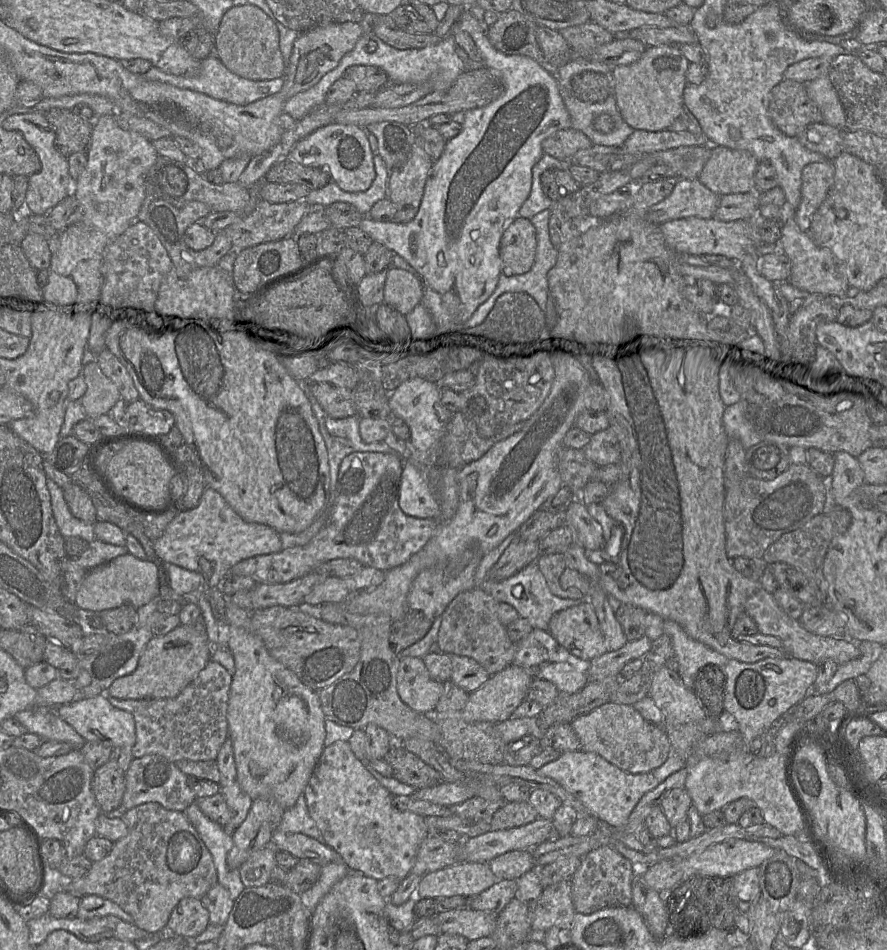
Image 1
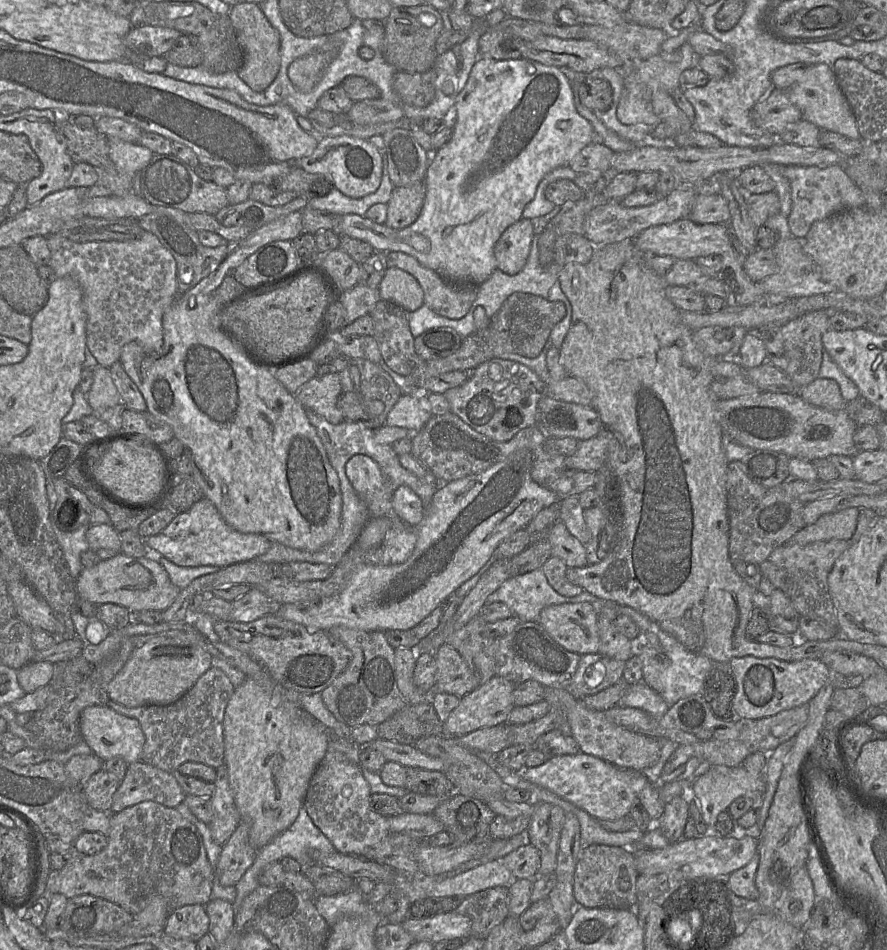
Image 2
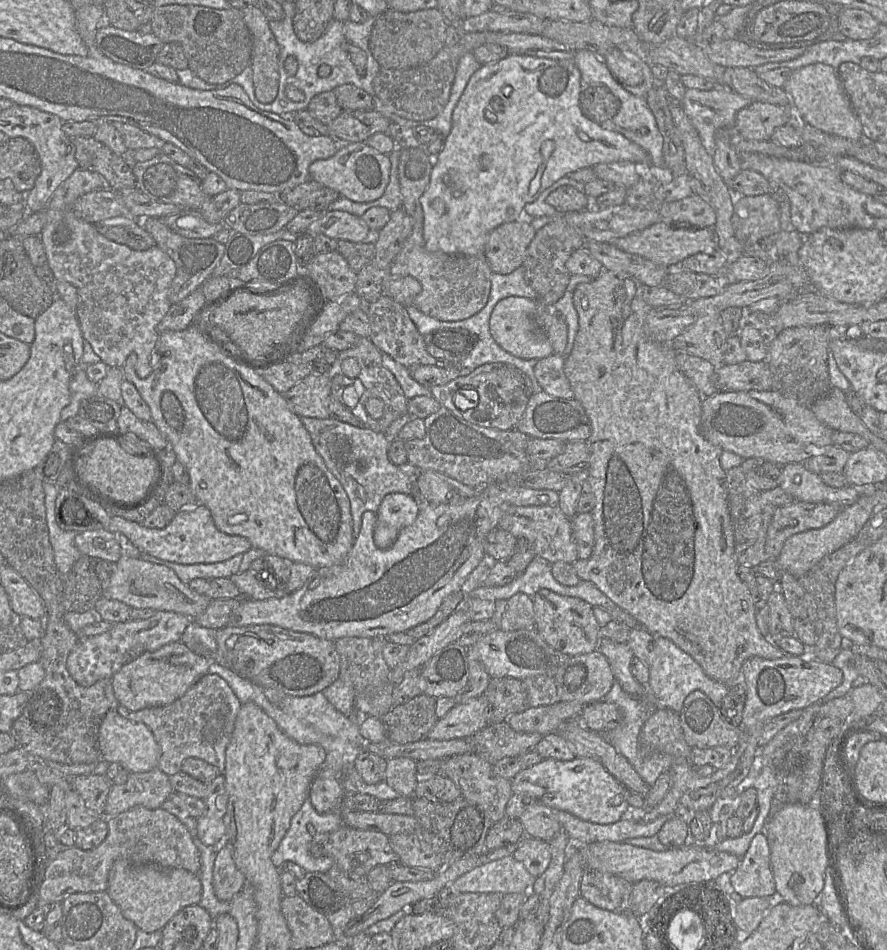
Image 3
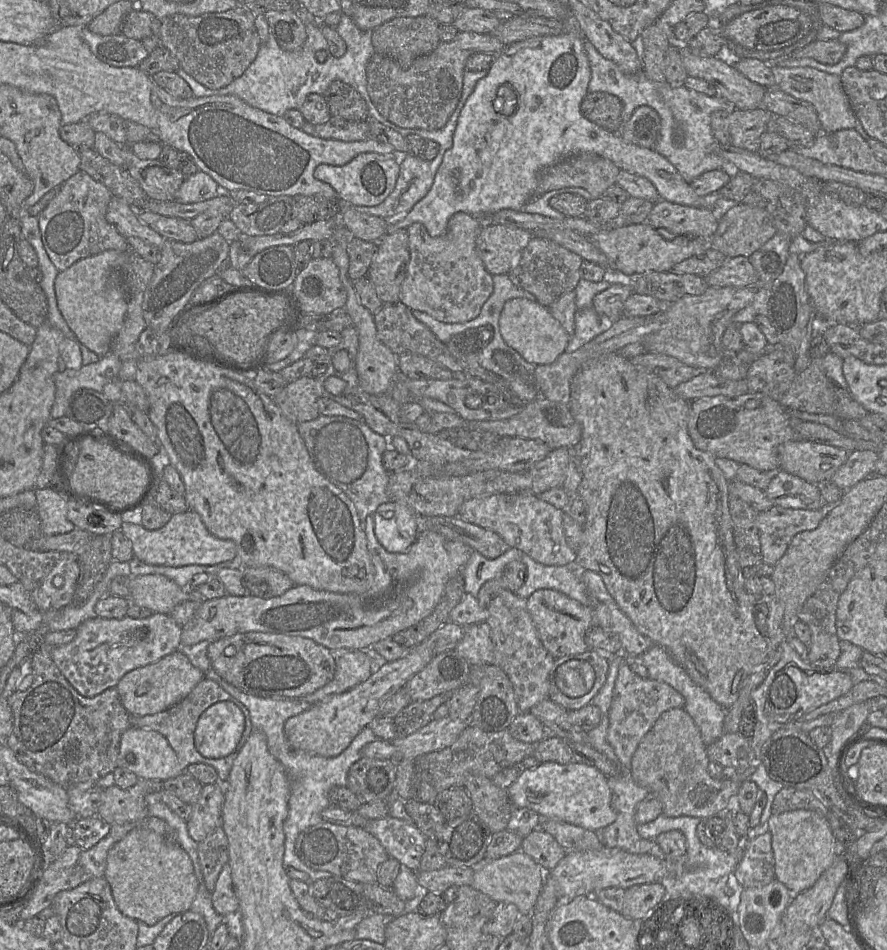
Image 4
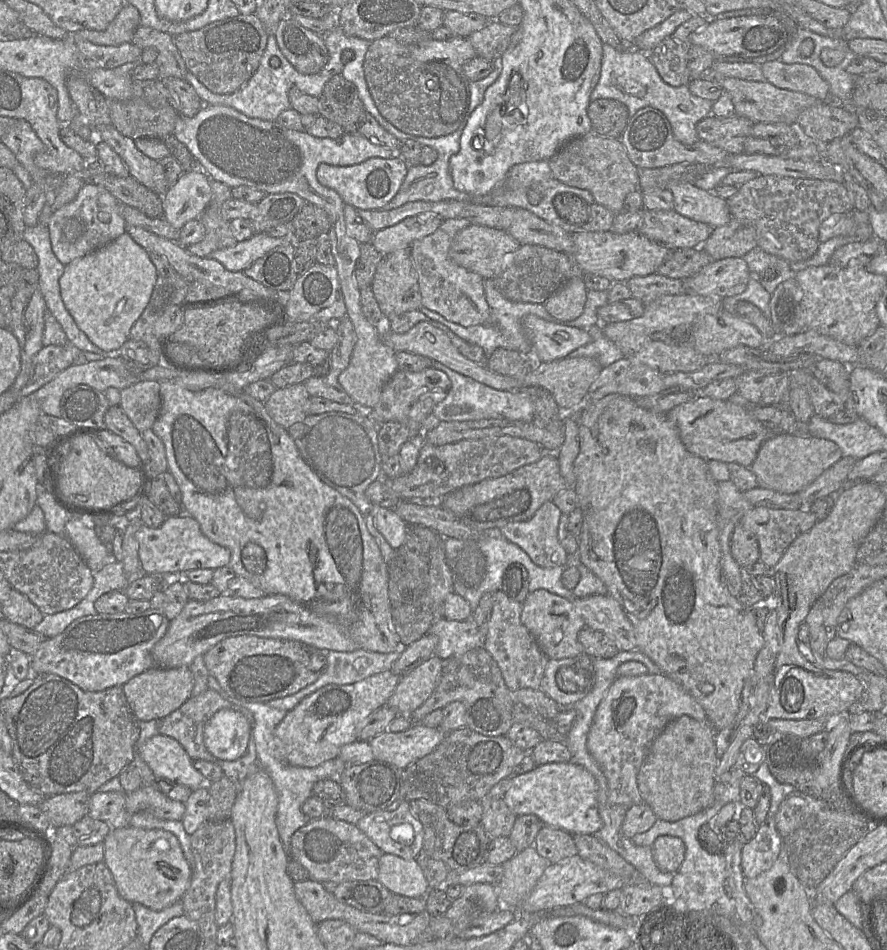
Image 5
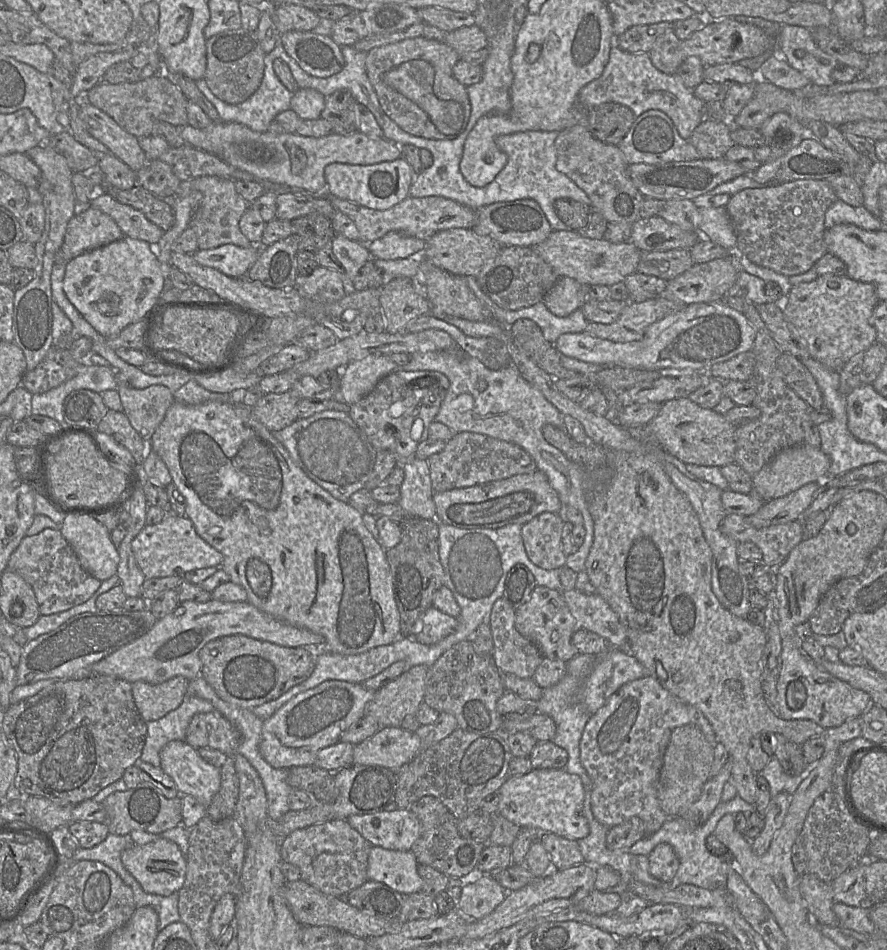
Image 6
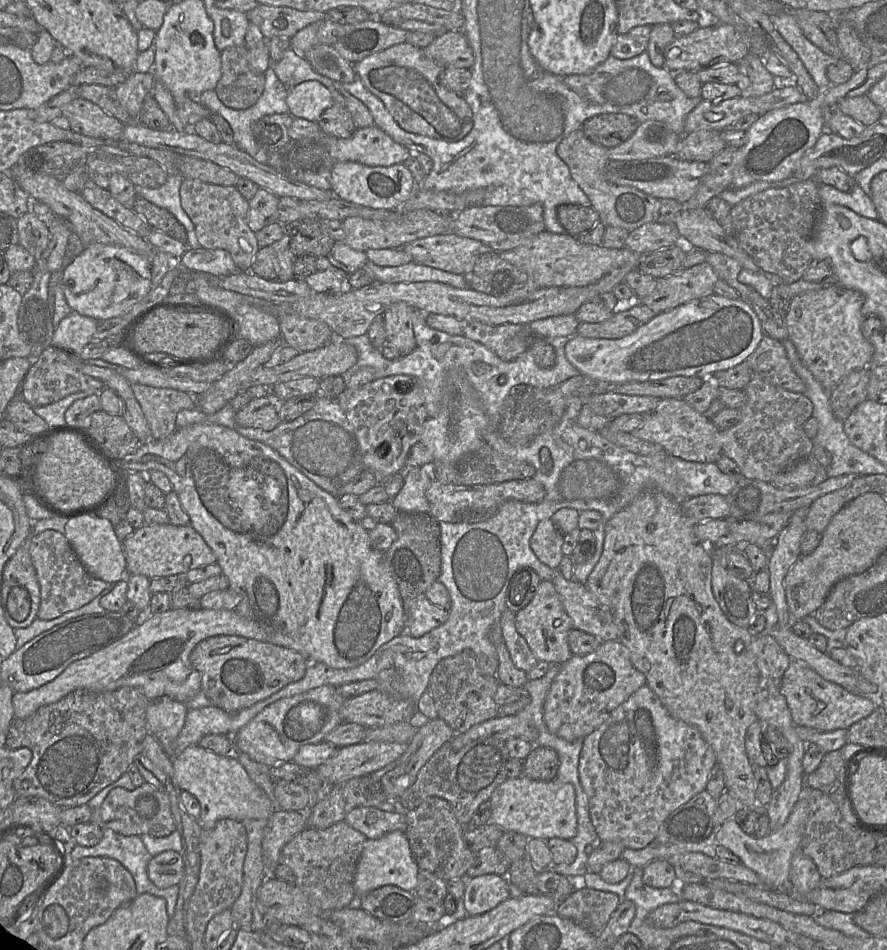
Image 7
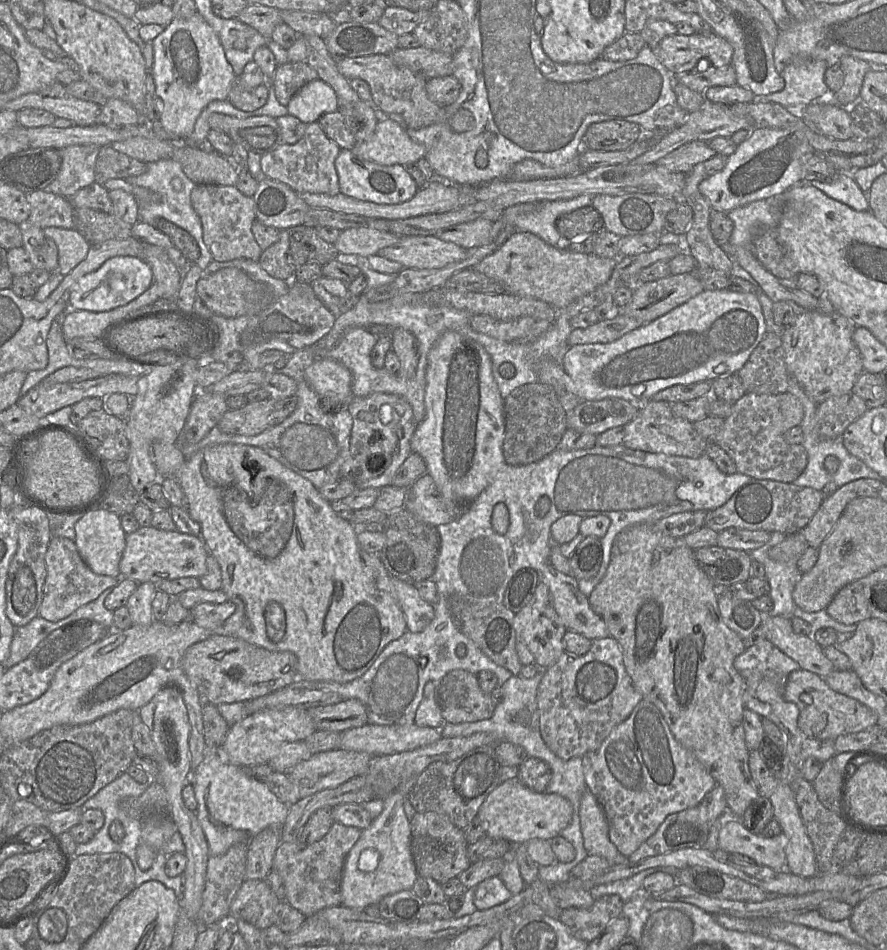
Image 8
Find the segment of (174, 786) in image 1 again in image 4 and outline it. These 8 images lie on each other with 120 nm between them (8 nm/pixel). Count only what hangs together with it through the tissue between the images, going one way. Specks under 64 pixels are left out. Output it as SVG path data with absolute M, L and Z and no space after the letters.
M139 779L128 789L110 786L102 793L96 816L110 825L139 822L149 817L145 798L149 793L162 791L162 782Z

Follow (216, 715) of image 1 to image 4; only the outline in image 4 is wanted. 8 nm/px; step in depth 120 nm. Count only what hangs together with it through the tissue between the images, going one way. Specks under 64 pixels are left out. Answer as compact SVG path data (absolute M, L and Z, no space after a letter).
M204 677L195 687L194 689L185 697L182 701L177 703L176 705L156 714L146 715L146 716L134 716L130 715L130 723L132 726L142 729L152 729L160 734L162 734L170 746L175 751L178 763L183 771L186 768L195 763L204 763L212 766L216 769L219 781L222 785L227 782L231 768L233 766L234 760L237 756L237 752L229 754L226 757L220 759L212 759L206 758L201 755L195 746L195 730L197 727L198 720L200 716L205 712L210 706L217 702L229 701L237 705L245 716L245 729L240 742L240 747L245 743L250 734L253 731L252 722L250 719L250 714L248 709L236 698L227 693L219 684L215 681Z

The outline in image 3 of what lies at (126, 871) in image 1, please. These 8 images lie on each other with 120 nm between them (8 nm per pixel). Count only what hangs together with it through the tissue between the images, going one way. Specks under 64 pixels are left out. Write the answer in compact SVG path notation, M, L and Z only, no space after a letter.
M135 806L116 816L106 818L106 822L108 835L97 848L86 851L76 846L70 847L61 851L54 860L49 862L44 873L44 880L40 885L37 907L62 902L73 893L107 891L110 868L118 859L126 859L137 865L154 864L165 869L180 868L199 875L201 869L200 853L193 842L190 831L168 811L162 808L147 809L143 806Z

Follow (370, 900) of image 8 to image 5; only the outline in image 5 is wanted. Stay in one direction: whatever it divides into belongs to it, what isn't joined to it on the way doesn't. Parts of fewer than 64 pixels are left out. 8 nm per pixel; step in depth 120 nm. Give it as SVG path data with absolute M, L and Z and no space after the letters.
M387 853L379 859L377 881L393 894L409 898L424 897L430 890L416 859L407 860Z

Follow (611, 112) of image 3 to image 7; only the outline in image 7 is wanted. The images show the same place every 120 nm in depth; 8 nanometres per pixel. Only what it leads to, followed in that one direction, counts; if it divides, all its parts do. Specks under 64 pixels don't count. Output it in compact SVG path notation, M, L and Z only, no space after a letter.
M604 113L586 120L582 130L593 143L611 149L627 141L639 124L636 118L627 114Z

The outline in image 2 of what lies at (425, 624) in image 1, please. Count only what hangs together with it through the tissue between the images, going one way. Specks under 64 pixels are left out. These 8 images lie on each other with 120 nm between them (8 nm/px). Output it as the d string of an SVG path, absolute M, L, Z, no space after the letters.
M438 606L419 624L410 629L386 631L386 639L394 649L402 647L413 650L421 640L439 626L442 614L443 607Z

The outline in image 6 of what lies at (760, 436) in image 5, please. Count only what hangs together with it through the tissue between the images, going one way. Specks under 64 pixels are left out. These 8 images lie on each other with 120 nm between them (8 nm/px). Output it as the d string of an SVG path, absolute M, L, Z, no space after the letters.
M688 397L664 402L658 414L646 425L648 433L656 444L685 465L695 464L719 468L734 463L736 428L724 415L713 409L703 408Z

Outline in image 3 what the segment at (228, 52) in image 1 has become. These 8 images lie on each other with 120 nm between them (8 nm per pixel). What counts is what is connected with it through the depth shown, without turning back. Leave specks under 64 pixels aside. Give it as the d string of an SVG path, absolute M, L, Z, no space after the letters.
M248 6L241 13L252 37L250 66L255 95L260 102L270 103L278 92L279 45L268 19L257 6Z

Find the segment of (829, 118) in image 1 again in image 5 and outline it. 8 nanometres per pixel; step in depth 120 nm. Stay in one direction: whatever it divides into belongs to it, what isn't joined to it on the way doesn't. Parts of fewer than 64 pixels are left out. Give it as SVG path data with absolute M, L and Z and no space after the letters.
M779 60L761 65L765 80L777 88L801 92L821 101L831 98L829 84L815 68L806 64L785 64Z

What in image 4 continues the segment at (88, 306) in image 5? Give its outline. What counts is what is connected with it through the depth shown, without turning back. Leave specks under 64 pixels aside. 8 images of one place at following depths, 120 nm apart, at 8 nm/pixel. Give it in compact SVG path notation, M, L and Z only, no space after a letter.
M106 250L99 254L78 260L69 268L58 273L55 279L56 300L64 319L75 333L78 341L99 356L111 351L111 344L121 330L127 312L127 287L122 268L127 263L127 253Z

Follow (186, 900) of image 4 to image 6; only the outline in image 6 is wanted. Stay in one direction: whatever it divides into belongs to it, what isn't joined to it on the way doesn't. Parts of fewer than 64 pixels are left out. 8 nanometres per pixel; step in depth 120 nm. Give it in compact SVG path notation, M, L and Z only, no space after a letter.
M158 838L145 845L134 845L122 852L121 861L126 870L139 882L149 894L169 896L178 892L186 878L187 859L179 846L165 838Z

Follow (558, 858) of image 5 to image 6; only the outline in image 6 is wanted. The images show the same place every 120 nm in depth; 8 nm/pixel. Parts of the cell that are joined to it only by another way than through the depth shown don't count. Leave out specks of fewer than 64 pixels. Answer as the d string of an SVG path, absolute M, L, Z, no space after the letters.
M542 833L539 841L547 851L551 869L565 870L584 862L579 844L553 833Z

